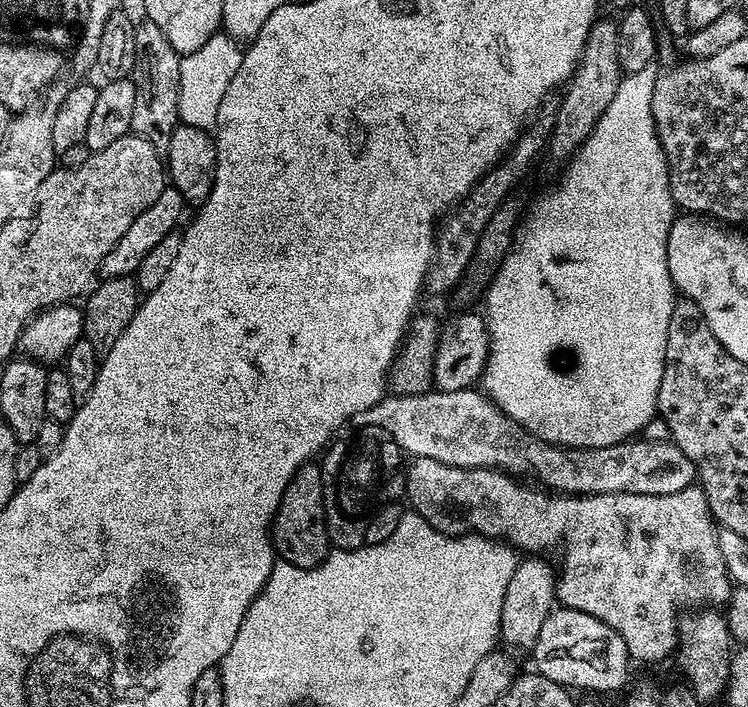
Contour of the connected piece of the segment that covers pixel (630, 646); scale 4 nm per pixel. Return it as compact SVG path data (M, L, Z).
M415 457L411 461L412 465L407 465L404 472L404 491L406 500L409 500L411 511L416 512L434 530L444 532L447 536L463 536L471 529L475 535L487 536L501 542L507 542L515 546L524 554L544 554L547 548L552 548L564 536L564 561L558 564L558 579L556 582L555 599L565 608L573 608L587 616L593 616L595 620L600 620L606 627L613 628L626 644L626 650L633 661L641 660L644 664L656 664L659 660L664 660L668 655L675 653L678 648L678 615L676 616L676 604L684 600L684 595L688 592L688 559L696 555L700 559L700 564L704 567L704 596L716 606L724 606L728 603L730 595L730 580L725 575L723 560L719 554L719 547L716 544L717 525L714 523L712 513L708 510L706 494L703 488L693 486L682 490L678 494L662 494L661 496L651 496L650 494L598 494L597 496L574 496L571 494L549 494L547 491L539 490L535 492L532 488L523 488L520 484L515 484L511 475L505 474L494 468L459 468L458 466L446 466L442 462L434 462L434 458Z

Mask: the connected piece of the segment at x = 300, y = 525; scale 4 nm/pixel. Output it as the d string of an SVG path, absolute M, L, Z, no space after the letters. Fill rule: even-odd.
M319 463L302 465L294 478L290 478L282 494L282 502L276 508L276 516L272 519L271 533L275 555L283 563L299 568L313 568L328 557L330 541L328 523L324 521L324 487Z

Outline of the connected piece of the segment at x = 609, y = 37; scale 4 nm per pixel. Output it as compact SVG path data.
M600 18L593 24L586 38L584 53L576 65L576 71L572 73L570 83L563 89L564 98L560 102L560 109L556 112L556 121L553 119L550 124L546 148L547 151L552 151L554 159L564 162L579 152L588 135L594 130L594 126L601 124L613 105L617 103L616 95L620 92L620 79L622 79L618 62L619 37L620 29L615 19Z

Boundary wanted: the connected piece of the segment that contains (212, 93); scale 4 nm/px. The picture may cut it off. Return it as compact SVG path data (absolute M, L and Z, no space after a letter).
M227 34L211 36L198 50L187 53L180 61L180 89L178 110L180 123L198 126L205 130L215 129L218 106L222 106L222 94L230 86L230 78L238 74L244 53L241 45Z

